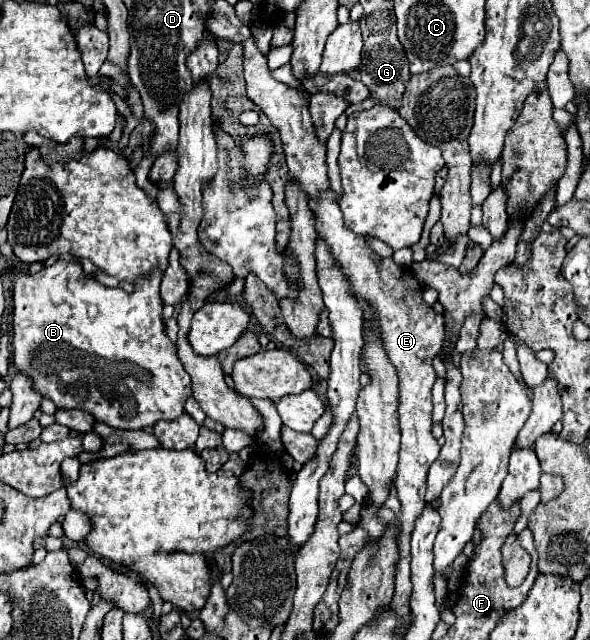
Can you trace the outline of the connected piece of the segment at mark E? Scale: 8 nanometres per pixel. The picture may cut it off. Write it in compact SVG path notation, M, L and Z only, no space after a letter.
M249 39L243 43L243 59L245 59L245 81L247 81L247 97L269 117L273 127L281 135L283 153L289 167L289 181L299 183L301 191L307 195L309 209L315 217L315 229L319 239L329 247L333 263L341 269L349 285L353 287L353 295L357 303L365 301L371 309L371 319L363 319L363 323L371 323L369 333L381 341L389 361L397 369L399 377L399 415L401 415L401 453L399 467L395 477L397 497L401 501L399 515L399 553L401 559L397 563L395 577L395 597L393 607L403 619L409 619L409 595L411 595L411 571L409 571L409 537L413 531L415 519L421 515L425 507L425 479L429 465L439 455L439 443L431 435L431 389L437 379L433 371L433 357L439 355L445 329L443 315L437 315L423 299L423 287L411 277L409 267L399 267L387 257L379 257L365 245L365 239L343 225L341 207L337 203L337 193L331 189L331 181L327 177L325 163L325 143L317 141L315 129L309 117L307 99L299 95L285 83L279 83L271 77L267 67L267 57L259 53L255 41Z

